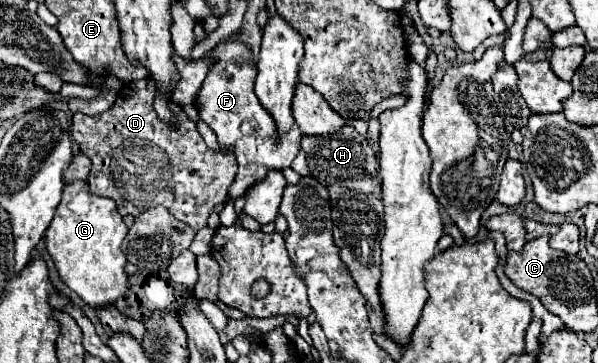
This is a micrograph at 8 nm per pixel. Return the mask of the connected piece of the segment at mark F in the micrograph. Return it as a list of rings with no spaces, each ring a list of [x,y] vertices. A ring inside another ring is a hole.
[[[242,40],[220,42],[220,44],[216,44],[214,50],[208,52],[208,56],[212,56],[216,62],[198,92],[196,108],[198,108],[200,118],[216,132],[218,144],[236,154],[238,174],[234,178],[234,184],[230,186],[230,198],[236,200],[254,182],[264,180],[268,176],[268,172],[284,170],[292,164],[292,160],[296,158],[296,154],[300,150],[302,132],[298,130],[298,126],[294,126],[290,130],[290,134],[286,134],[286,138],[278,140],[274,120],[260,106],[256,94],[254,94],[256,68],[252,64],[250,50]]]

